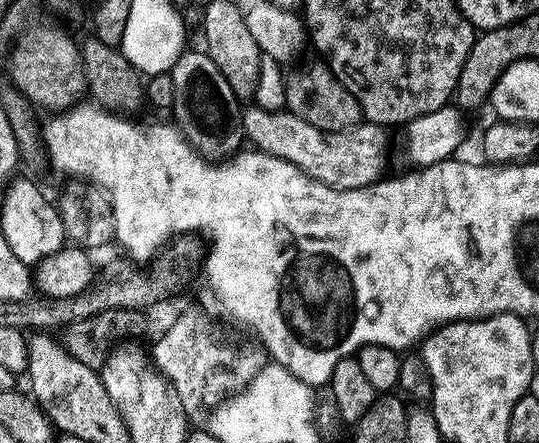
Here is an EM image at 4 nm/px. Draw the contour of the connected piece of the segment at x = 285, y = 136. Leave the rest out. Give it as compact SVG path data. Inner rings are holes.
M250 107L251 109L242 110L241 129L252 141L254 148L261 153L268 153L277 159L285 159L299 168L299 172L307 174L315 181L320 181L323 185L332 185L335 189L364 189L366 185L376 184L379 168L383 165L383 147L387 143L388 130L381 125L370 123L360 123L352 129L343 129L340 133L326 133L313 123L305 123L297 115L289 111L276 111L274 109L260 109Z

